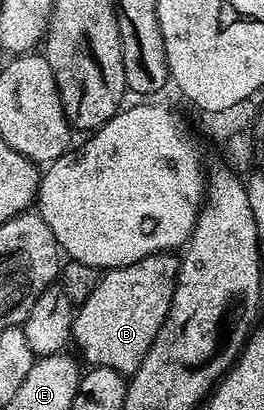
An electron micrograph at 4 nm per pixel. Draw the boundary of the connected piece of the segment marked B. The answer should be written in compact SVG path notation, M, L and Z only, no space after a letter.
M154 253L126 267L109 269L99 277L96 289L77 307L71 332L73 343L77 344L89 365L114 369L125 376L134 374L170 312L179 263L179 257L173 253Z

